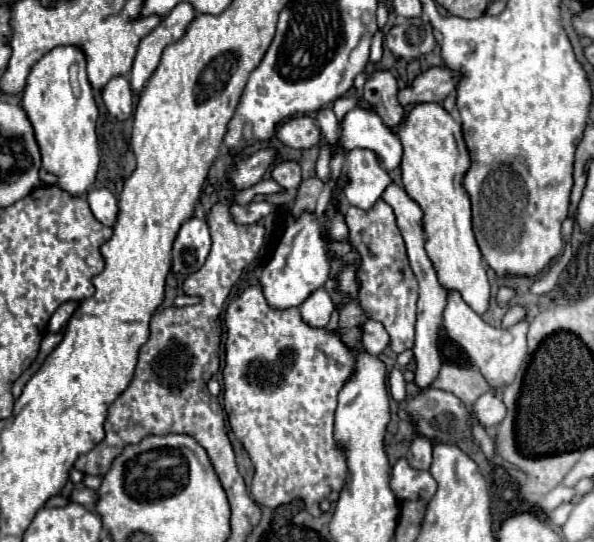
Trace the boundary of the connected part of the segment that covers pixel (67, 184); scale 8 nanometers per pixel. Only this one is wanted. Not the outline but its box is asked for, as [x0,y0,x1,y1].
[22,46,100,198]

